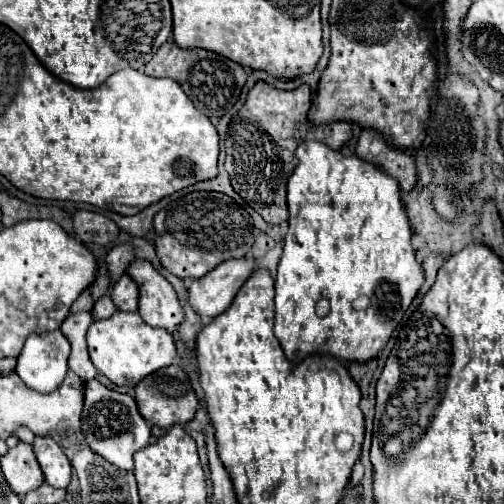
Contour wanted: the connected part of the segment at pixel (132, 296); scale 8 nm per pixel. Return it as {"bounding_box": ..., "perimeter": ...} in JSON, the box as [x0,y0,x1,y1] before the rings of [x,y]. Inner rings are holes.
{"bounding_box":[110,275,138,311],"perimeter":[[[122,275],[110,291],[114,303],[122,311],[136,311],[138,309],[138,285],[130,275]]]}

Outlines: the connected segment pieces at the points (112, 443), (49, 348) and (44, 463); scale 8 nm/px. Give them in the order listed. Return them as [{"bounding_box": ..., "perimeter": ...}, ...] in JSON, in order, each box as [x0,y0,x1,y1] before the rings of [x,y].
[{"bounding_box":[82,379,150,469],"perimeter":[[[90,379],[86,383],[82,431],[84,431],[88,445],[94,451],[98,451],[98,455],[106,457],[106,461],[122,469],[132,469],[132,455],[144,449],[150,441],[150,427],[144,421],[144,417],[138,413],[136,401],[130,395],[104,387],[98,379]]]},{"bounding_box":[16,331,70,393],"perimeter":[[[62,331],[32,333],[22,353],[18,355],[16,373],[20,379],[38,393],[50,393],[58,389],[68,371],[70,343]]]},{"bounding_box":[34,437,72,487],"perimeter":[[[36,437],[34,453],[44,471],[46,483],[50,483],[52,487],[66,487],[70,483],[72,465],[62,447],[52,437]]]}]

